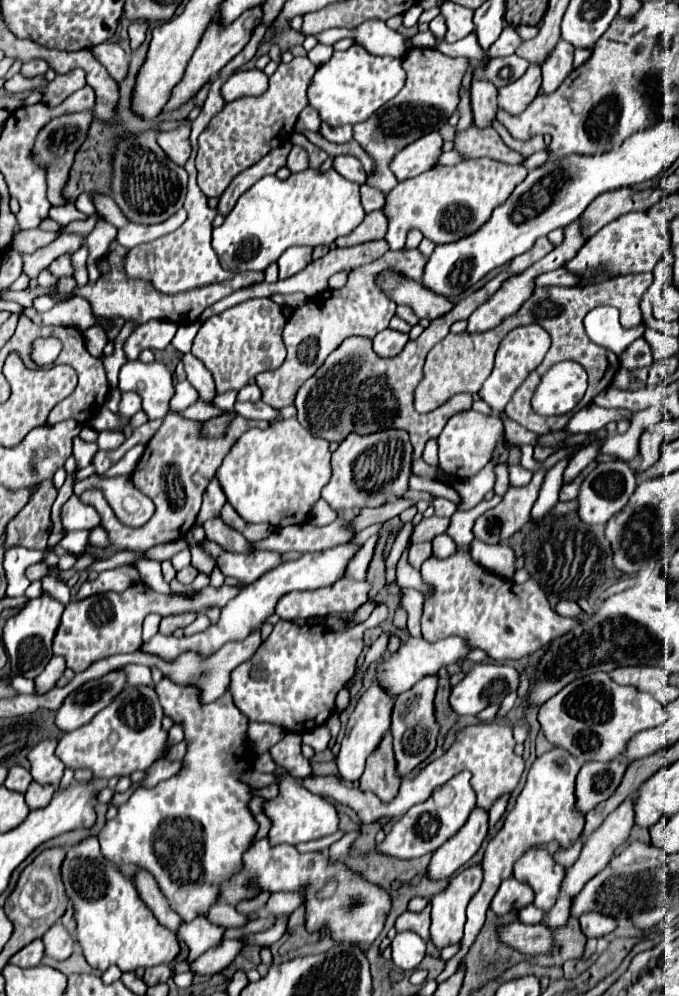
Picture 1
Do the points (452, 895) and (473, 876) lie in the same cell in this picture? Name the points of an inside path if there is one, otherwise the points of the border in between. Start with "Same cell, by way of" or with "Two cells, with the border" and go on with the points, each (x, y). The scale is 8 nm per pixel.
Same cell, by way of (467, 888)

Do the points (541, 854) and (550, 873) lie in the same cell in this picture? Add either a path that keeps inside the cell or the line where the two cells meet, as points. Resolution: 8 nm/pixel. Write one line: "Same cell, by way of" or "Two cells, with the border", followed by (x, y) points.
Same cell, by way of (547, 864)

